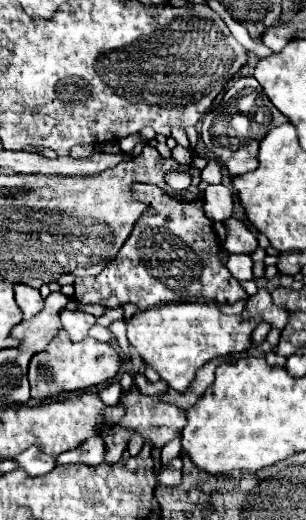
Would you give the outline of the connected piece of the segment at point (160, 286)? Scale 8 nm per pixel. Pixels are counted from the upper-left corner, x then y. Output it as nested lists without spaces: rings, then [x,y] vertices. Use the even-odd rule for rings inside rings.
[[[134,184],[132,194],[140,194],[140,198],[148,198],[150,208],[142,214],[142,218],[136,222],[130,238],[126,244],[120,248],[118,256],[98,274],[98,276],[88,276],[88,278],[76,278],[74,288],[74,300],[78,304],[102,304],[106,308],[122,306],[126,302],[136,304],[140,310],[160,306],[160,304],[174,304],[174,302],[218,302],[218,304],[234,304],[236,300],[248,298],[240,282],[228,272],[226,266],[218,260],[218,250],[220,244],[216,240],[212,220],[206,218],[202,210],[202,202],[178,202],[176,198],[168,196],[164,190],[158,186],[150,184]],[[156,226],[168,226],[168,232],[158,232]]]

